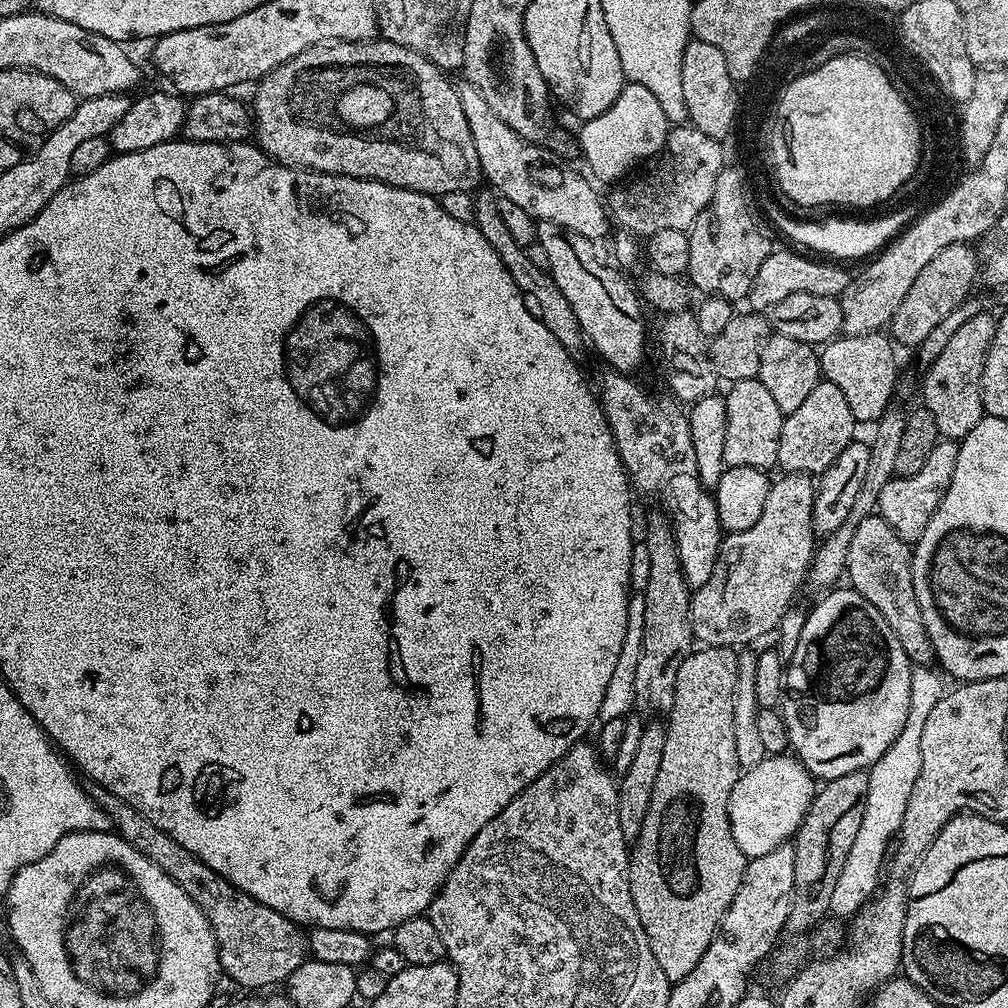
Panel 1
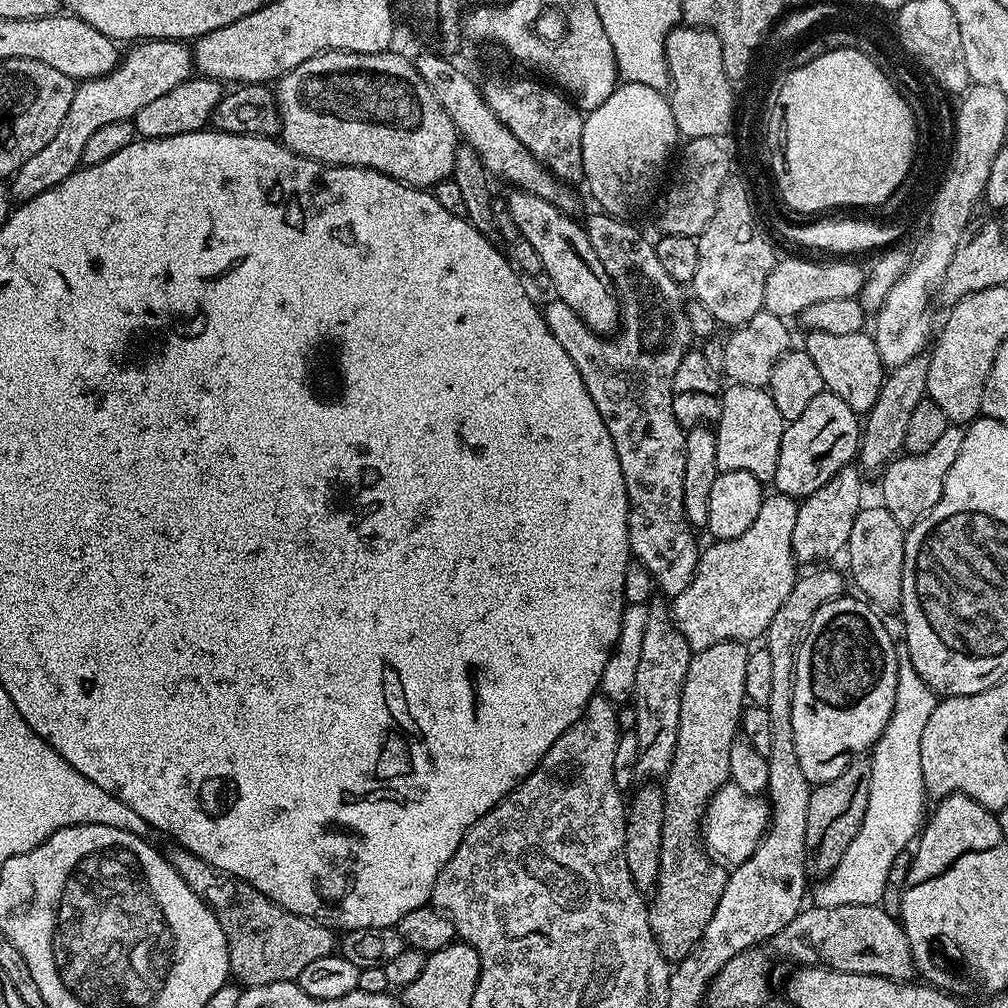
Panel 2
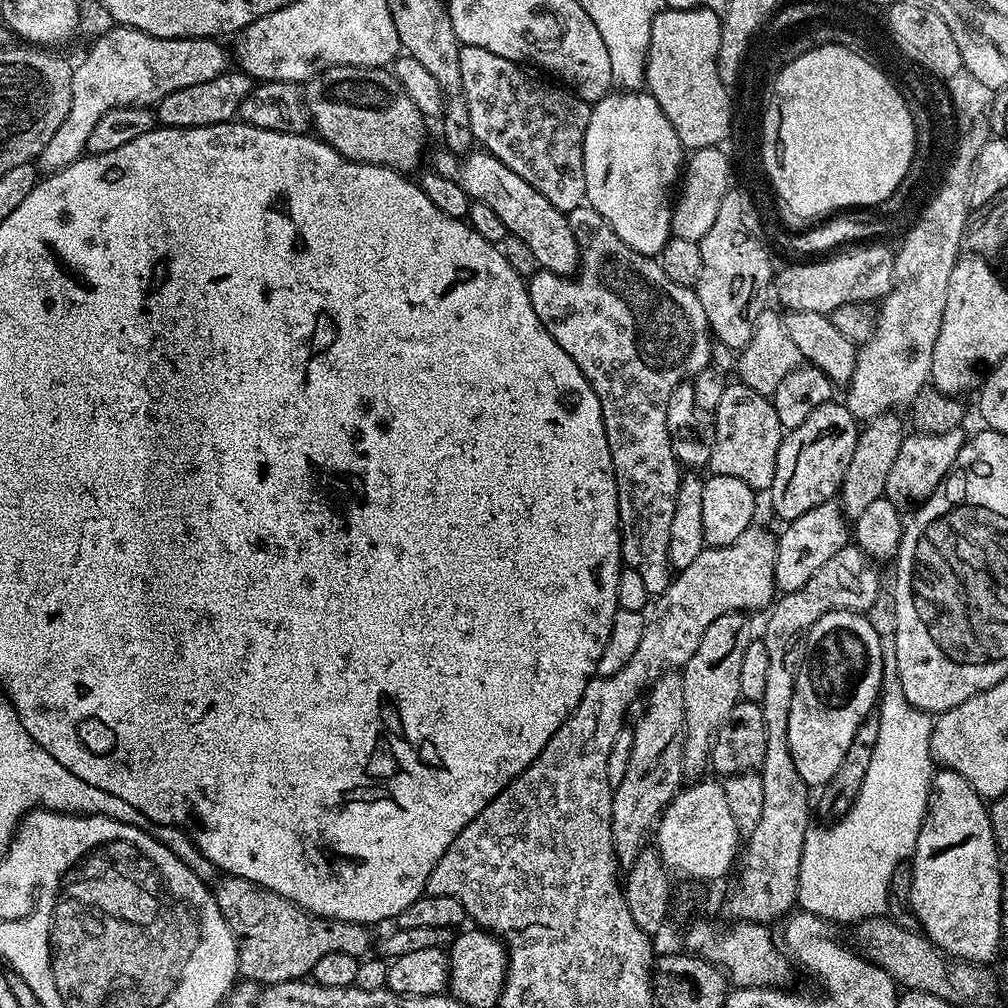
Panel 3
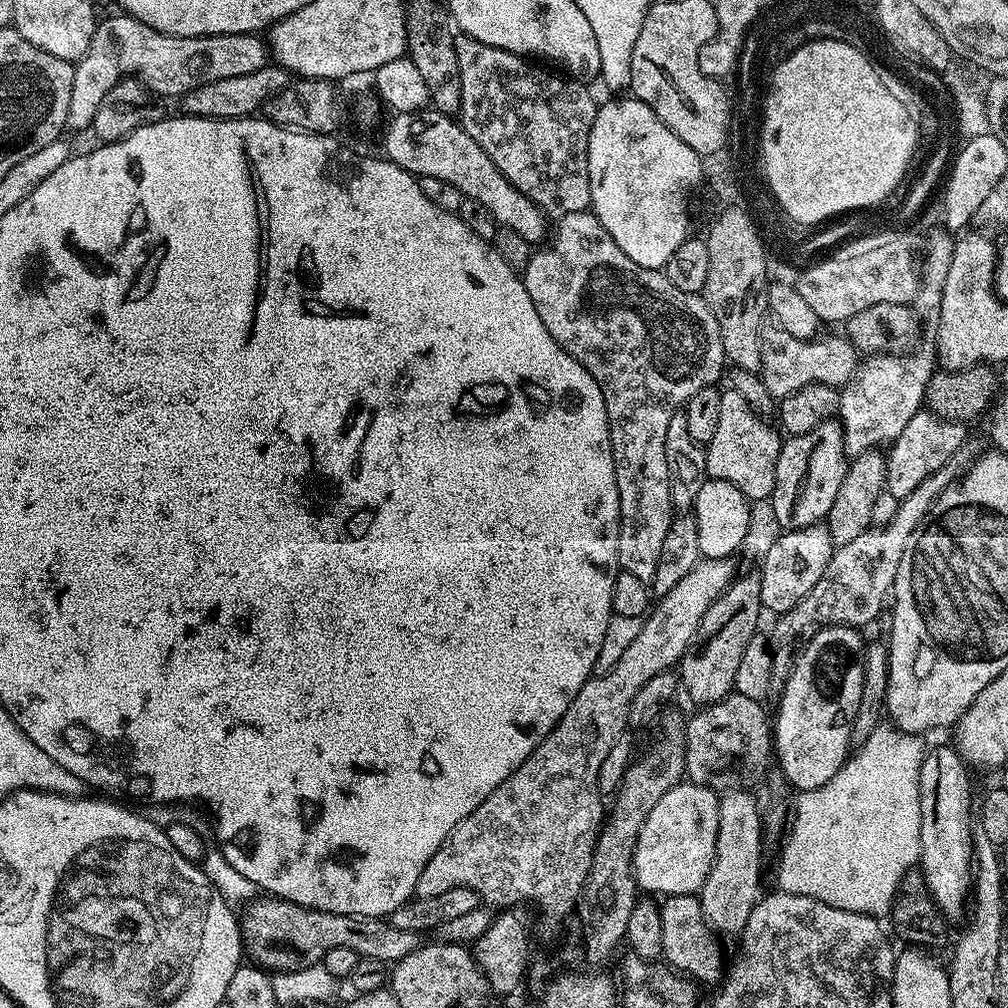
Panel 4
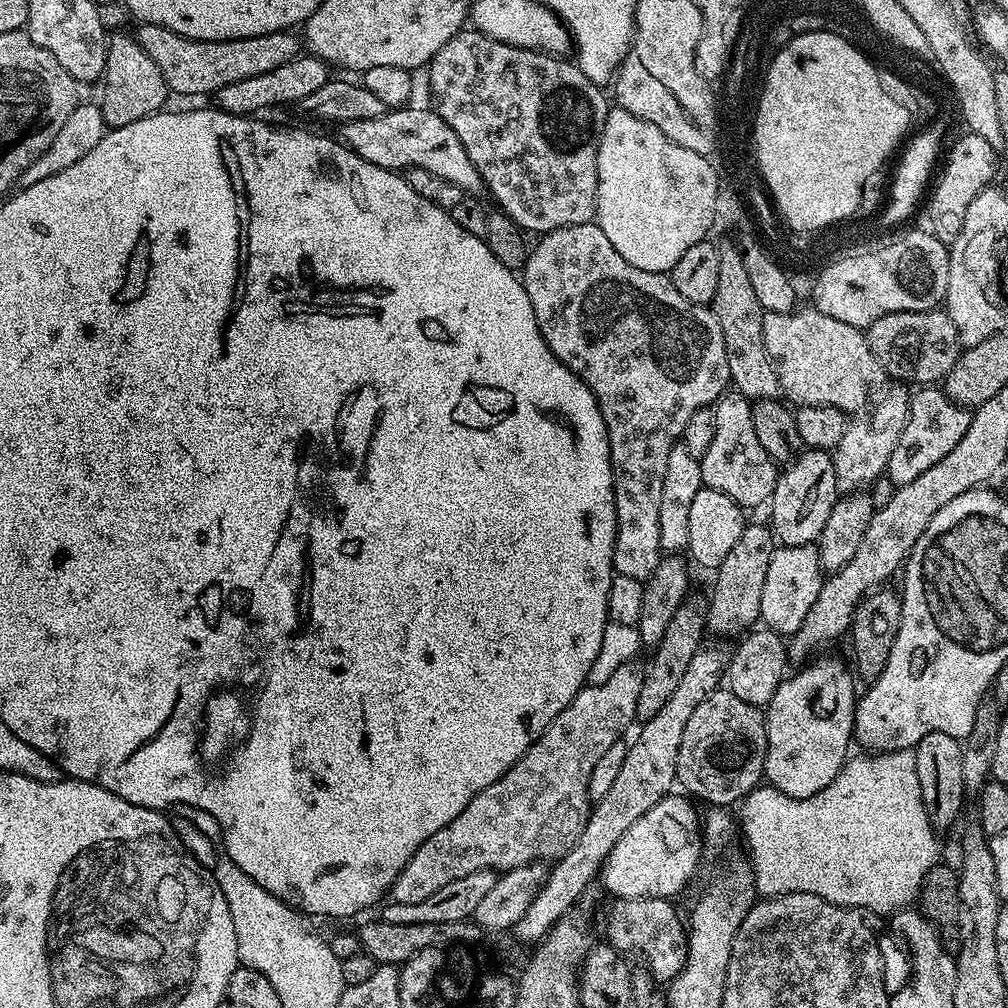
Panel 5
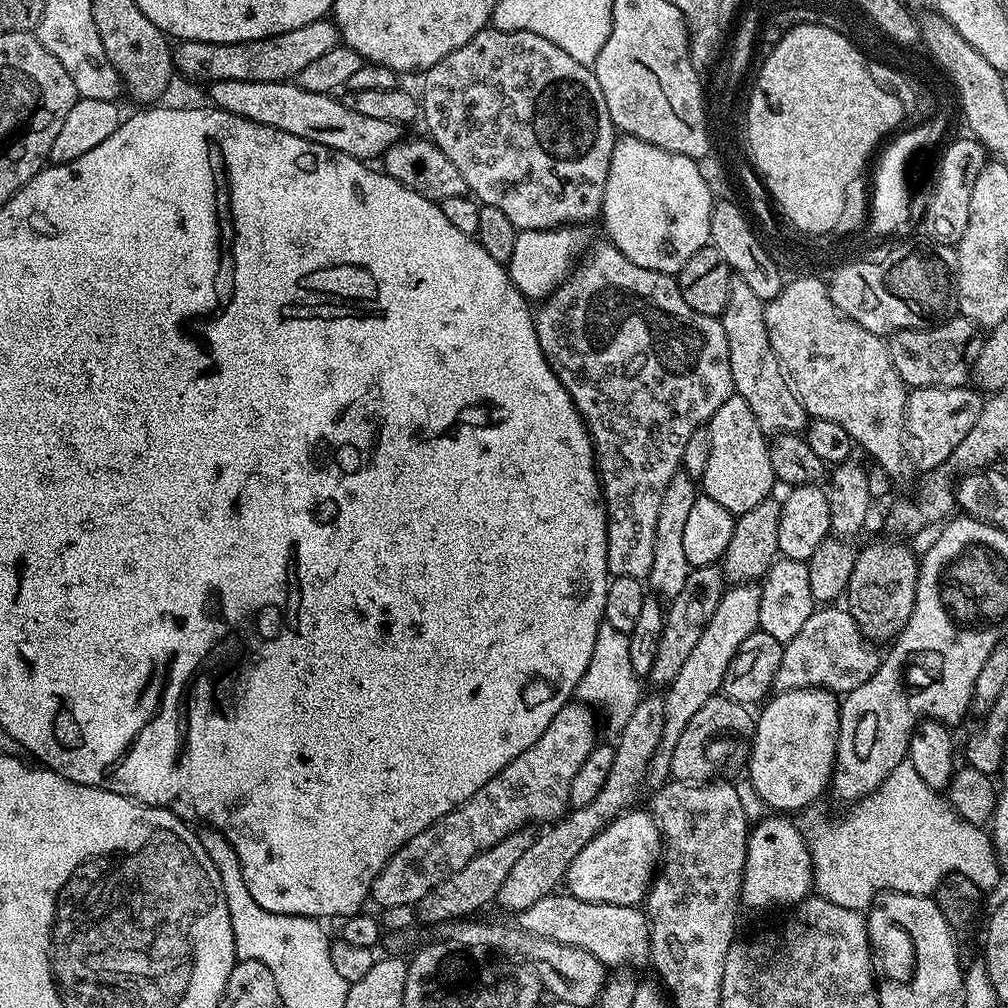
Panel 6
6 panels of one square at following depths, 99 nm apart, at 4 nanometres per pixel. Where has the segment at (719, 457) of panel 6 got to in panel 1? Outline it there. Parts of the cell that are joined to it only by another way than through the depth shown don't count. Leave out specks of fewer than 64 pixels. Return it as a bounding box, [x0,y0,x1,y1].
[722,378,785,470]

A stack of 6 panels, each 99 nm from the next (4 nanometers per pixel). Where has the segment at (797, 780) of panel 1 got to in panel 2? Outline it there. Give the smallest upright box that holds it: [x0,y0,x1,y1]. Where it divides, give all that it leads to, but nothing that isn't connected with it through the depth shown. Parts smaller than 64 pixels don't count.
[702,783,770,866]

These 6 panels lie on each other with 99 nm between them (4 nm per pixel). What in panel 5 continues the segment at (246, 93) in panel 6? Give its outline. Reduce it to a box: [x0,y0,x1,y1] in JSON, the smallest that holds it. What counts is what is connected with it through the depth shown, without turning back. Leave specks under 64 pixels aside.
[343,107,485,194]

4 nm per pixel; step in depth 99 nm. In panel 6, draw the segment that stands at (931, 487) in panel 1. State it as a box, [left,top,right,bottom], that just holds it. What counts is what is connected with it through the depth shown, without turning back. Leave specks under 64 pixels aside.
[904,386,985,470]

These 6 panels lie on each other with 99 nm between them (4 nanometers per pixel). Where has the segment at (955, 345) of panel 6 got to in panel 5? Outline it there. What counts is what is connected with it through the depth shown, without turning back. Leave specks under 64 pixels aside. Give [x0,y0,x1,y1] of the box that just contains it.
[865,309,962,386]

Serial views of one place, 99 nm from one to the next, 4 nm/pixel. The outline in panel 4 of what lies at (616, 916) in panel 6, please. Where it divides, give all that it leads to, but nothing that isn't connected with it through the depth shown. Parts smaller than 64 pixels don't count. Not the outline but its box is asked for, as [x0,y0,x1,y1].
[660,895,726,985]

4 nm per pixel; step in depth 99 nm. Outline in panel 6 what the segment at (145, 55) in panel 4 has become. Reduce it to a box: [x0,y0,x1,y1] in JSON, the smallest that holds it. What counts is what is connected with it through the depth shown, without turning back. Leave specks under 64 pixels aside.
[174,18,338,82]

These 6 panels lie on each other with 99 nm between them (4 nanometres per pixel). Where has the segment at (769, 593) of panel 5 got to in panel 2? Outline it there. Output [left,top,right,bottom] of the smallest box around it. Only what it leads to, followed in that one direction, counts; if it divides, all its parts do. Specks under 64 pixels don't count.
[792,467,865,566]

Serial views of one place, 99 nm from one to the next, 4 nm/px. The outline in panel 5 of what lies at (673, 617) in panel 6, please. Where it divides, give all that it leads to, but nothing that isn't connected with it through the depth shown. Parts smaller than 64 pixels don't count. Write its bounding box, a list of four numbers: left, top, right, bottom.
[636,594,708,722]

